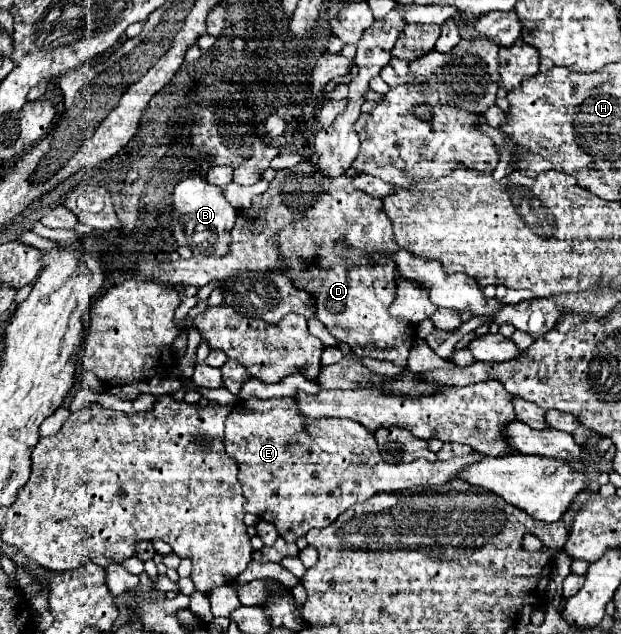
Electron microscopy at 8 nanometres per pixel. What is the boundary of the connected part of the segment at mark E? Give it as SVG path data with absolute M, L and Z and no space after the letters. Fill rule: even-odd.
M293 398L239 400L225 424L225 450L239 462L239 482L243 486L243 496L247 498L245 510L275 524L279 536L287 542L295 542L311 528L329 526L339 514L343 514L343 510L357 502L365 502L377 492L397 492L419 484L447 484L457 478L465 466L471 466L477 458L481 458L477 452L471 452L469 456L451 458L447 462L429 462L421 458L409 464L389 464L381 458L375 448L375 438L369 430L365 430L365 426L345 418L305 418L297 410L297 402L293 402Z

